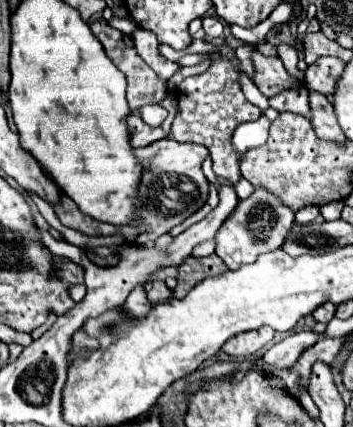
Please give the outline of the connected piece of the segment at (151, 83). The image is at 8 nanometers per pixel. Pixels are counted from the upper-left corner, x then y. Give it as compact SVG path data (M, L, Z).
M104 19L92 23L90 29L92 29L94 37L102 43L106 55L114 61L114 65L116 65L116 67L126 75L126 79L128 79L128 105L130 105L130 111L136 113L138 107L142 107L142 105L160 103L160 101L164 99L164 95L166 95L166 81L158 79L158 75L156 75L156 73L144 63L144 59L136 53L132 37L130 37L130 35L124 35L124 33L120 33L120 31L116 31L116 29L112 29Z

